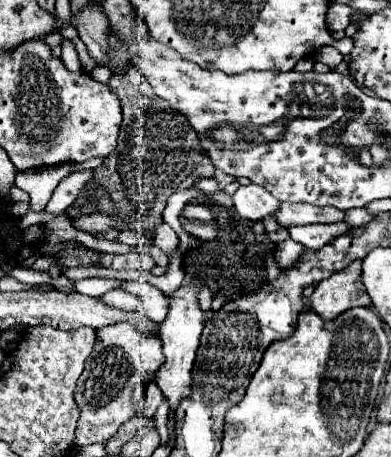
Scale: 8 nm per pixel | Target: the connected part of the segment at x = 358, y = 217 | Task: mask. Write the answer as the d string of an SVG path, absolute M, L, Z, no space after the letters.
M351 209L351 211L347 211L349 213L349 217L345 217L345 221L347 223L351 223L353 227L359 227L359 225L365 225L367 221L371 221L375 215L373 213L369 213L367 209Z

